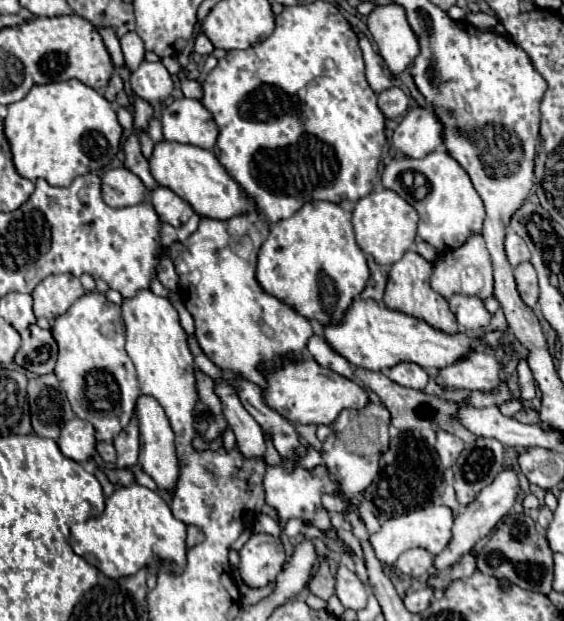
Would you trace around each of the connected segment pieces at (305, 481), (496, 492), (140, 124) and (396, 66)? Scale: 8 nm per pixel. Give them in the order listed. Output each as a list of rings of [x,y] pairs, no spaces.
[[[270,466],[266,470],[264,490],[266,490],[266,504],[270,504],[272,508],[278,510],[280,526],[284,526],[290,518],[300,518],[300,520],[310,522],[314,512],[322,506],[322,502],[320,502],[322,492],[334,494],[336,492],[336,484],[328,478],[328,472],[324,470],[324,466],[318,466],[312,472],[304,470],[302,466],[296,466],[296,470],[292,474],[286,474],[284,466]]]
[[[504,466],[504,468],[500,470],[500,474],[494,478],[494,482],[492,482],[490,486],[486,486],[486,488],[476,496],[476,500],[466,506],[466,510],[464,510],[462,514],[456,516],[454,528],[452,528],[452,542],[446,546],[444,554],[438,554],[438,556],[434,558],[436,570],[440,570],[440,572],[448,570],[448,566],[452,566],[454,562],[458,562],[462,554],[466,554],[468,550],[472,550],[474,544],[476,544],[480,538],[484,538],[484,536],[500,522],[502,516],[506,516],[506,514],[510,512],[510,508],[514,506],[518,494],[520,494],[518,474],[514,472],[512,466]]]
[[[132,94],[132,100],[134,100],[134,132],[138,134],[138,130],[148,128],[148,120],[150,120],[154,108],[148,102],[140,100],[136,94]]]
[[[376,6],[376,10],[368,16],[368,30],[394,76],[404,72],[420,54],[418,38],[408,26],[402,6]]]

